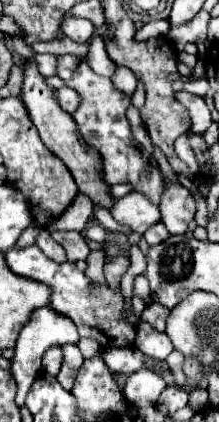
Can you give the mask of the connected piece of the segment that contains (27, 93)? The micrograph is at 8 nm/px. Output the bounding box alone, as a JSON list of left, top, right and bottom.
[21,58,113,210]

